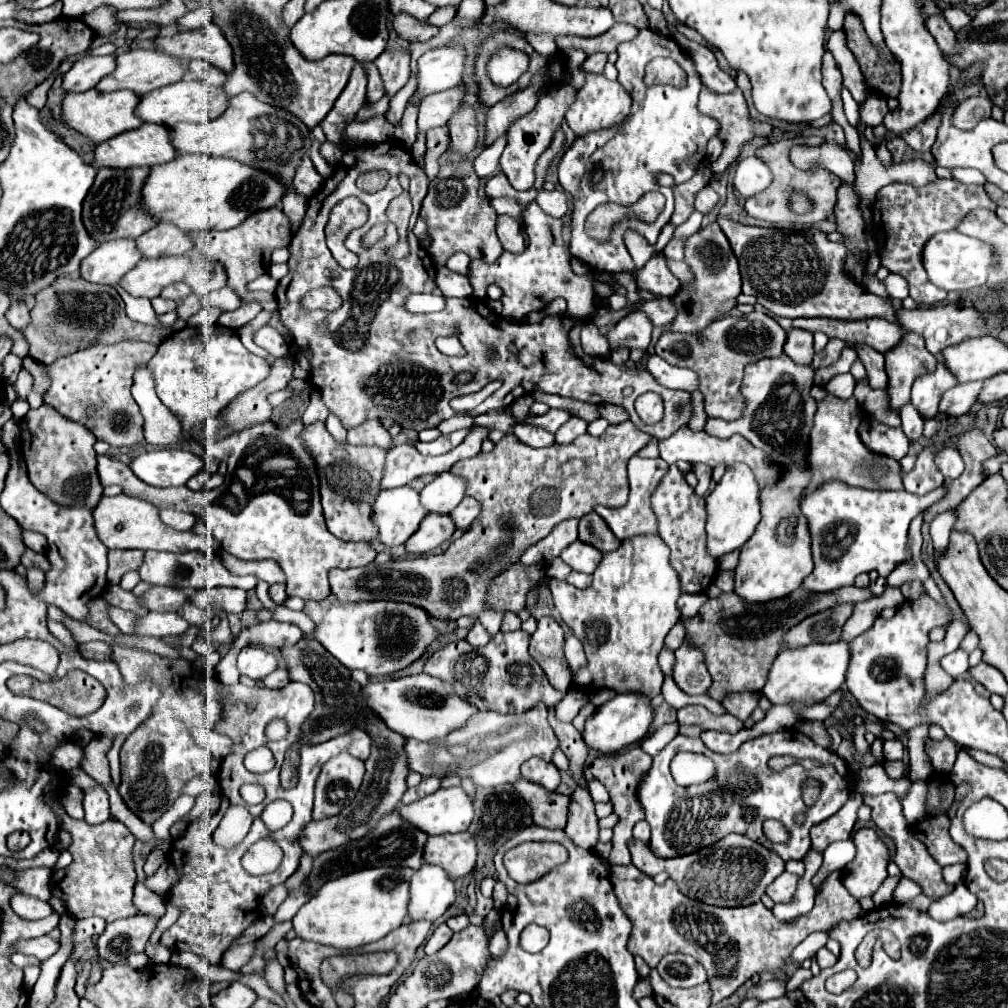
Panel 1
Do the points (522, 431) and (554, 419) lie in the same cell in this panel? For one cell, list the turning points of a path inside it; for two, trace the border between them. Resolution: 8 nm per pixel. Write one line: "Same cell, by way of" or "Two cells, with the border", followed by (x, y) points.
Two cells, with the border (525, 423), (533, 424), (534, 426), (544, 428), (544, 430), (547, 430), (548, 432), (551, 432), (553, 435), (555, 435)

